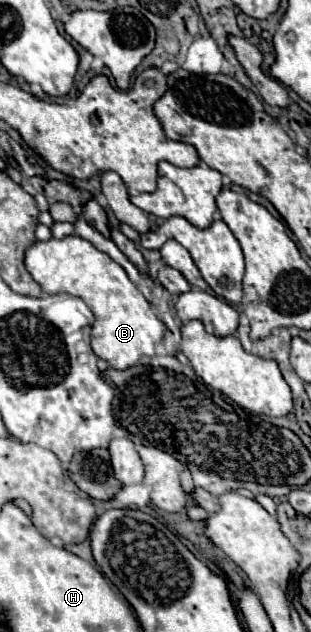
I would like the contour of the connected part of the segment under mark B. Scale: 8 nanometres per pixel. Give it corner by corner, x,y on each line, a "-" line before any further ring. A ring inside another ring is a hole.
78,235
36,241
26,251
24,265
44,293
76,295
92,309
96,315
92,325
92,351
114,369
126,369
136,365
142,355
156,353
156,343
164,337
164,325
140,289
128,279
124,267
110,255
98,251
90,241

